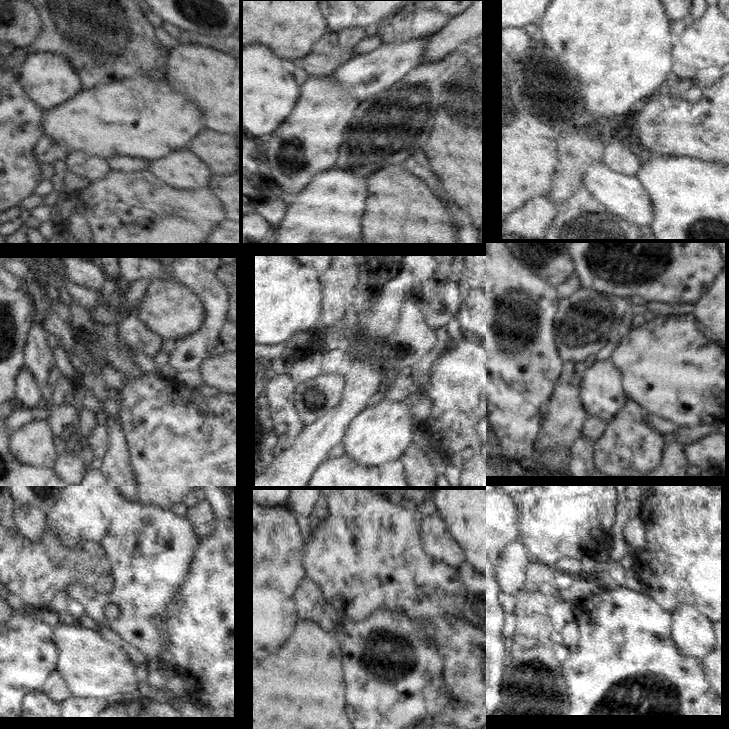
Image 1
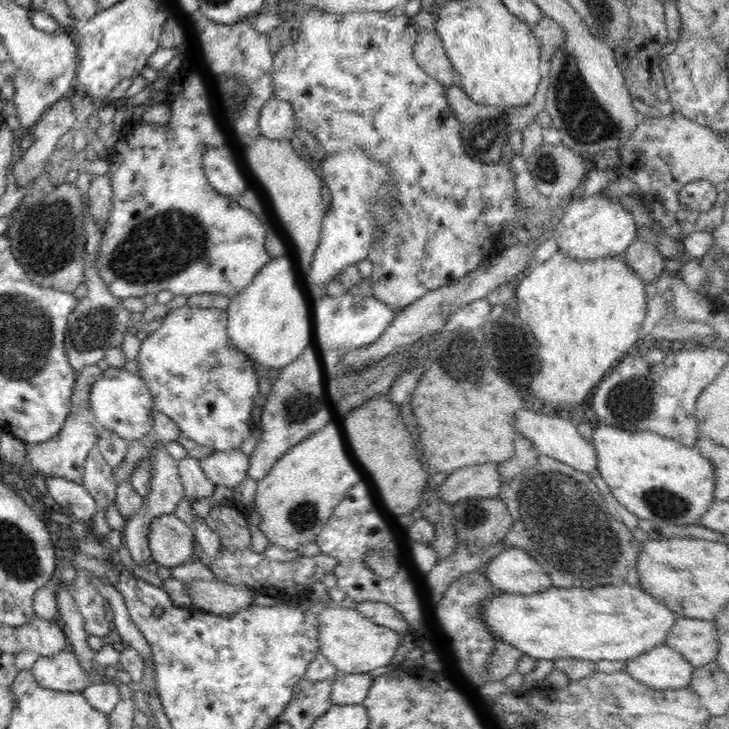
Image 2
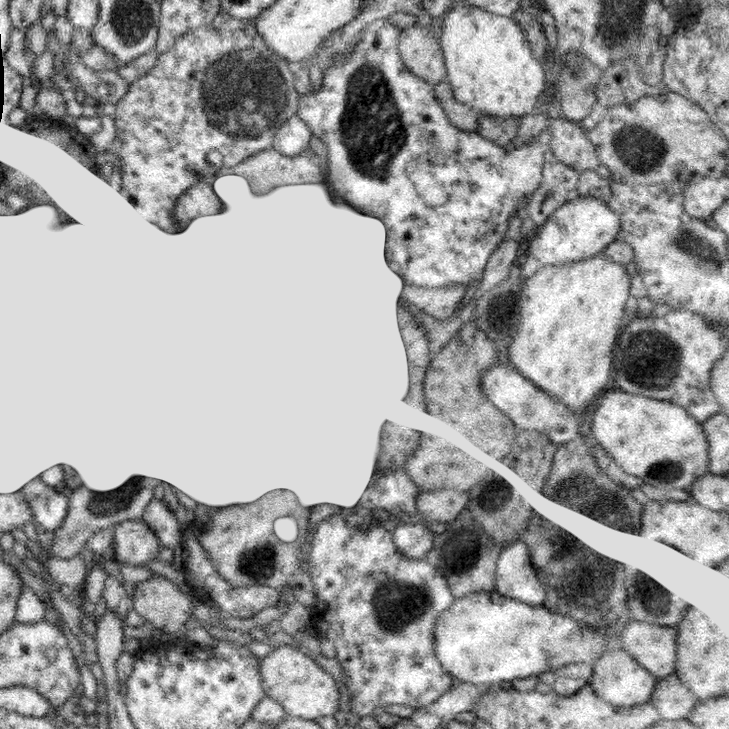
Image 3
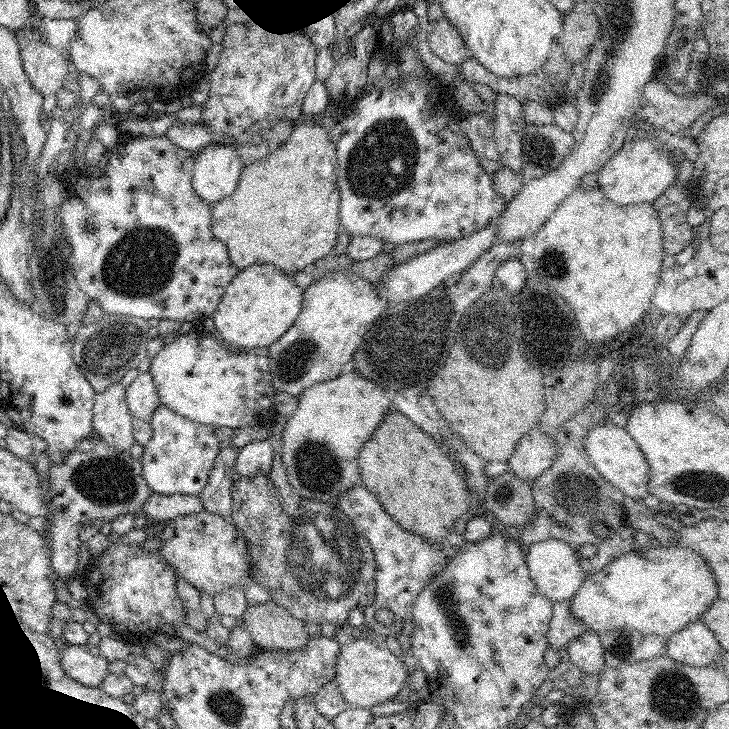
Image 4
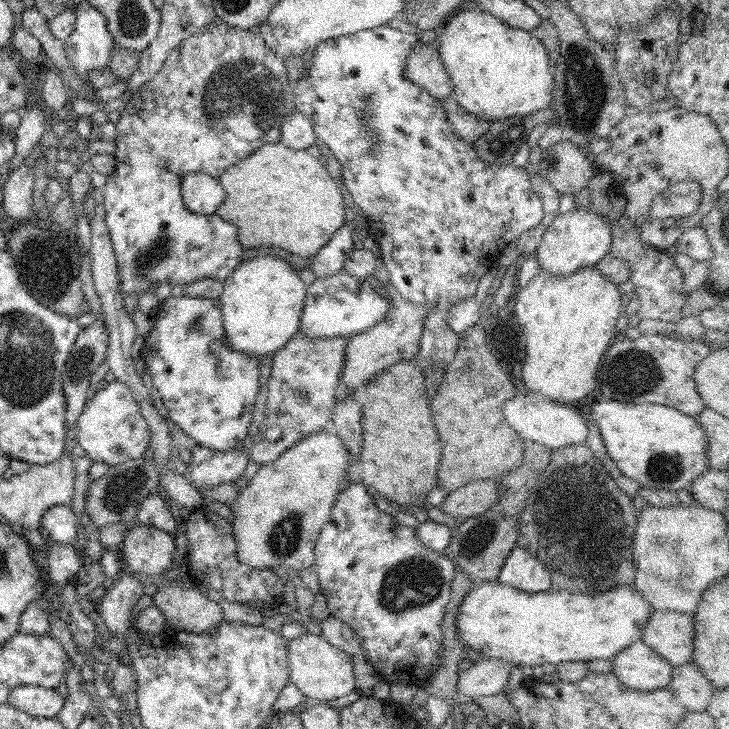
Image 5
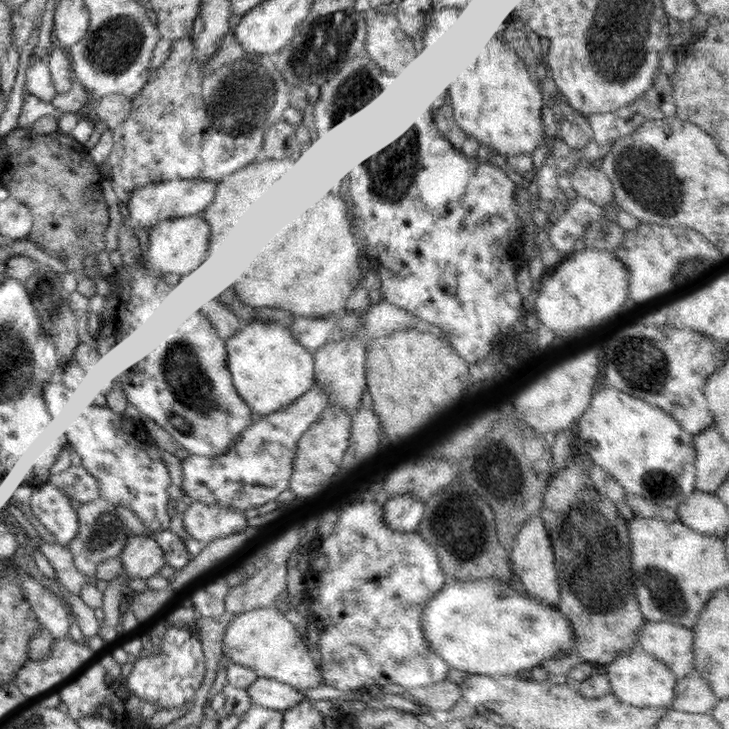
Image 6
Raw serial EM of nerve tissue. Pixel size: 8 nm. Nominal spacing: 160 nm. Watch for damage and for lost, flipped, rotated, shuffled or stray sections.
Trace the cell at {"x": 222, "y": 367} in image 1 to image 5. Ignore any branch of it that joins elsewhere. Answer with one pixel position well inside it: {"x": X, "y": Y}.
{"x": 189, "y": 610}

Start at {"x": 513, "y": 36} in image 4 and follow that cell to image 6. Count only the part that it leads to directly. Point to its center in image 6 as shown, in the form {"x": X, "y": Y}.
{"x": 490, "y": 89}

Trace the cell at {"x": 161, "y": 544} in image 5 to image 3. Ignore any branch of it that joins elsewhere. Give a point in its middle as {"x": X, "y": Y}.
{"x": 134, "y": 543}

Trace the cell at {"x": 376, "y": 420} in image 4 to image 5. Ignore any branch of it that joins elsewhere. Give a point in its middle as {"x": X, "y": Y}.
{"x": 276, "y": 520}

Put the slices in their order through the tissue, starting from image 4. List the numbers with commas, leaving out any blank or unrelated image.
4, 1, 2, 5, 3, 6

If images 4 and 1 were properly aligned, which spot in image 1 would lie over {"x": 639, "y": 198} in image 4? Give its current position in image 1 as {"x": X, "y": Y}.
{"x": 398, "y": 438}

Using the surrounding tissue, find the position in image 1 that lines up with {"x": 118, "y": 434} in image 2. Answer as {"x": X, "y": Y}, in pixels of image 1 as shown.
{"x": 588, "y": 427}

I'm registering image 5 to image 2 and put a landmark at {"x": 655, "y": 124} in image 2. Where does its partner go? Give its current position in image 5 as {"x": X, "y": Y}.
{"x": 668, "y": 114}

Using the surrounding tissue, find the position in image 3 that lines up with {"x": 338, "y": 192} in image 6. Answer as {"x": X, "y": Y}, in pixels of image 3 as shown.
{"x": 315, "y": 162}

